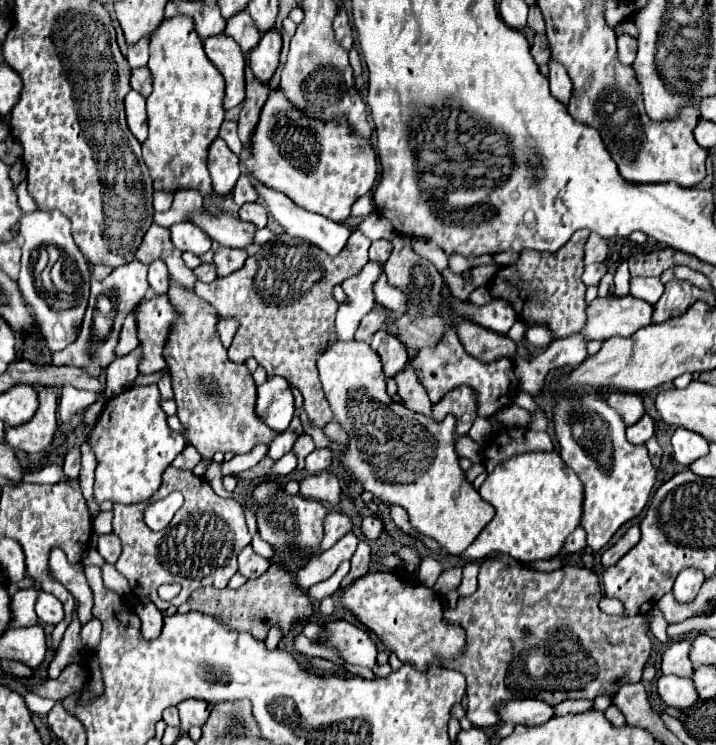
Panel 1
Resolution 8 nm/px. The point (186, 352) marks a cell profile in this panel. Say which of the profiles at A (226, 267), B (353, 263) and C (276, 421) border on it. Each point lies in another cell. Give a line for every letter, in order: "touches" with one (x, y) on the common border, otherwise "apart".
A: apart
B: touches (207, 302)
C: touches (257, 415)

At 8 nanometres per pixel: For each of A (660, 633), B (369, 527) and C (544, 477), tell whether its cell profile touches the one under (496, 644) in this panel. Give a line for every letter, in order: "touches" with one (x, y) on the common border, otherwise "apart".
A: touches (648, 620)
B: apart
C: touches (513, 558)

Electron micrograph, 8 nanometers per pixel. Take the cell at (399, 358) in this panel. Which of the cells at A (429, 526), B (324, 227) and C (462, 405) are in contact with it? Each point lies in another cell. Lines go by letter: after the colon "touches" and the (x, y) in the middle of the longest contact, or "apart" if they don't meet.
A: touches (380, 360)
B: apart
C: apart

